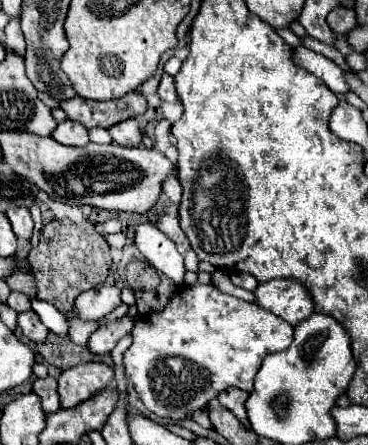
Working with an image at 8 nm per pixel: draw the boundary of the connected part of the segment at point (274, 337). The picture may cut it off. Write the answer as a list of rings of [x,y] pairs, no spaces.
[[[210,283],[192,285],[180,289],[180,293],[176,291],[164,311],[142,315],[136,320],[131,332],[133,342],[124,353],[124,367],[144,405],[158,417],[178,421],[190,417],[196,409],[204,409],[226,387],[236,385],[244,391],[252,391],[252,381],[262,359],[286,349],[292,343],[292,333],[294,327],[276,315],[262,311],[256,303],[224,295]]]

